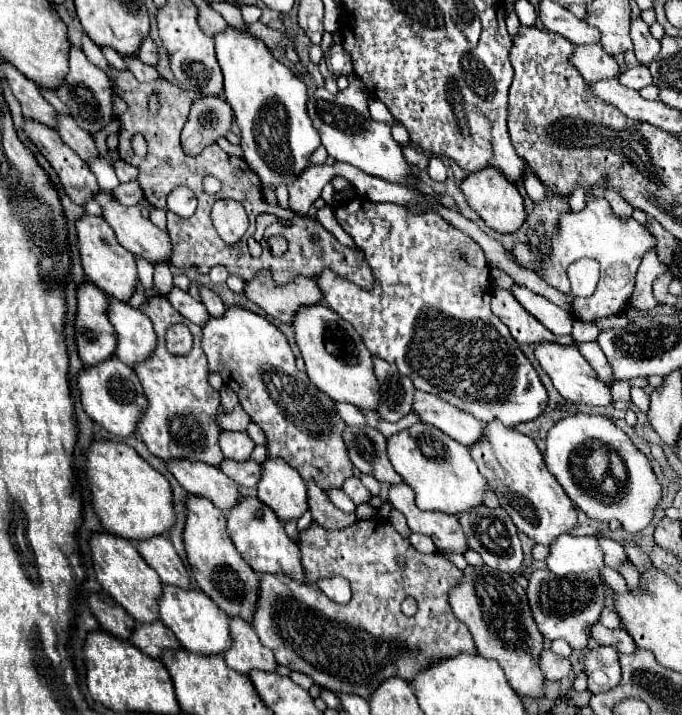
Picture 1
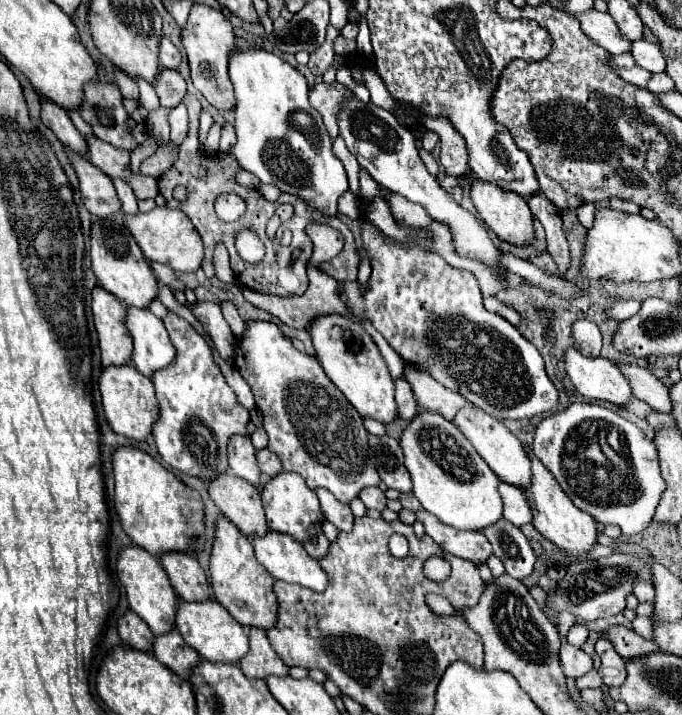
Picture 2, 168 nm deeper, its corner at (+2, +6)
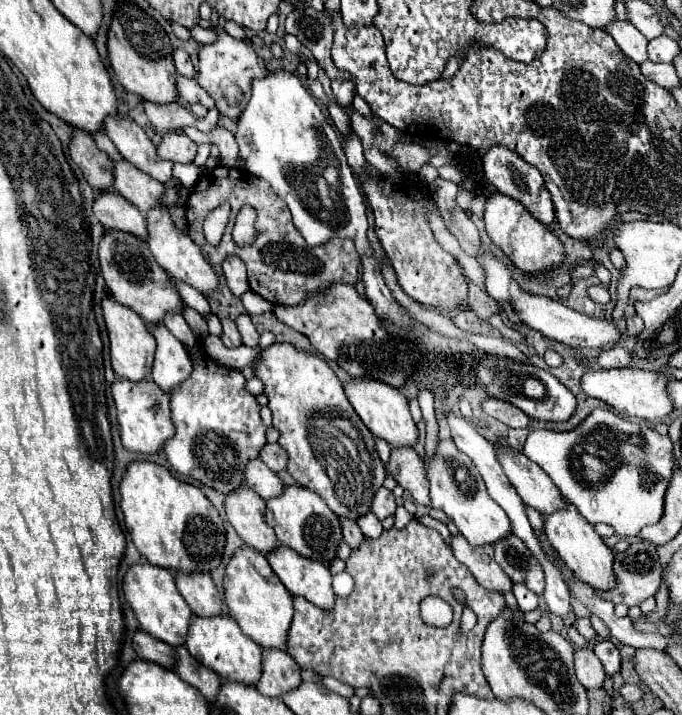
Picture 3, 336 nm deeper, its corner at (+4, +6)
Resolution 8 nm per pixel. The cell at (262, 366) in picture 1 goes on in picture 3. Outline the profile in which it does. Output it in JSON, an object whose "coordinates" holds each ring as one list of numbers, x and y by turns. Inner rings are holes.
{"coordinates":[[273,344,273,346,269,346,269,348,263,350,263,358,261,358,261,362,257,364,257,368,255,368,255,376,265,382,265,394,269,396,269,408,271,408,271,412,273,412,273,426,281,432,279,444,281,444,281,446,287,450,287,454,289,454,287,472,289,472,301,486,305,486,305,488,317,492,317,494,327,502,327,506,329,506,337,516,341,516,341,518,357,520,357,518,365,516,367,512,371,512,373,494,383,486,383,480,385,480,385,478,383,478,383,462,381,462,381,458,379,458,379,454,377,454,377,450,375,450,375,438,373,438,373,434,369,434,369,430,365,430,365,424,361,422,361,418,357,418,357,412,353,410,353,406,349,406,349,400,345,398,343,384,341,384,341,380,335,376,333,368,331,368,323,358,319,358,319,356,315,356,315,354,305,354,305,352,297,350,297,348,293,348,291,344]]}

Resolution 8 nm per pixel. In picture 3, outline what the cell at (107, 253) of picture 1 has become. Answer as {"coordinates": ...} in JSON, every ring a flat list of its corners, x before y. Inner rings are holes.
{"coordinates":[[109,230,99,244,99,260,101,260,101,272,105,278,105,284,107,284,109,292,113,294,113,298,119,304,135,310,149,326,161,324,165,314,169,314,169,312,181,314,185,310,185,302,183,302,181,294,177,292,173,280,155,262,147,244,143,244,139,238,135,238,127,232]]}

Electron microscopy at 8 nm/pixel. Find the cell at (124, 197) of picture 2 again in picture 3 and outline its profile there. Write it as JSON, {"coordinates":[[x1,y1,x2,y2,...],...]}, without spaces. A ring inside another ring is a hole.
{"coordinates":[[173,280,173,282,175,282,175,286,177,286,177,290,179,290,181,298,185,300,185,304,187,304,189,308,197,310,201,316,207,316,207,314,211,314,211,306,209,306,207,298,205,298,201,292,195,292,195,290,193,290,189,284,177,282,177,280]]}

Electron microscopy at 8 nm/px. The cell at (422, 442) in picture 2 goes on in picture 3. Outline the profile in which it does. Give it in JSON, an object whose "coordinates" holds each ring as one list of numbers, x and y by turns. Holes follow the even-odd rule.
{"coordinates":[[441,440,437,448,437,456,433,460,423,458,425,472,429,476,431,484,431,502,433,508,443,510,447,516,451,516,453,524,459,528,461,536,469,540,473,546,485,546,485,544,495,544,507,536,513,534,509,516,505,510,487,494,485,482,477,468,473,466,471,458,465,456,453,440]]}

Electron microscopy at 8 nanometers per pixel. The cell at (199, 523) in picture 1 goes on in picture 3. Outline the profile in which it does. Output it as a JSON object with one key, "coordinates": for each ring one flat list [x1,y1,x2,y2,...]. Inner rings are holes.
{"coordinates":[[239,548,225,572,225,602,231,616,241,630,263,648,279,648,287,652,287,634,293,620,293,596,281,586,281,580,273,574,267,558,253,548]]}

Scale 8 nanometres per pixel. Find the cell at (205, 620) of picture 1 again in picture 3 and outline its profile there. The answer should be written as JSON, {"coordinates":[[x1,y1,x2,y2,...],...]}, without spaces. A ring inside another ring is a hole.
{"coordinates":[[195,616,187,634,185,642,189,654,201,662,205,668,217,672,221,678,227,678,231,682,255,686,261,678,261,646,255,644,249,636,241,632,237,622,229,616,217,616,217,618,199,618]]}

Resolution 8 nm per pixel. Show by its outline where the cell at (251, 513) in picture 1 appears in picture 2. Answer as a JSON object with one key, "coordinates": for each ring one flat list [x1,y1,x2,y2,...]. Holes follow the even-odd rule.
{"coordinates":[[267,530,265,536,251,536,251,544,257,556,257,562,267,568,267,572,275,578,275,580,283,580,283,582,293,582,293,584,301,584,307,586,315,592,323,592,327,588,327,572,321,570,321,566,315,562,315,558,311,558,303,546,299,542,295,542,295,538,287,538,287,534,275,534,275,530]]}

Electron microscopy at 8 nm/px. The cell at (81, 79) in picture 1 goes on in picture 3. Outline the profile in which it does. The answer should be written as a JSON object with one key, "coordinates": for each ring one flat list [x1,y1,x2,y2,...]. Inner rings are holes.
{"coordinates":[[125,116,107,118,105,134,113,140,123,158,141,168,145,174,159,182,167,182,171,178,173,162,157,158,157,148,153,146,145,130,137,126,131,118]]}

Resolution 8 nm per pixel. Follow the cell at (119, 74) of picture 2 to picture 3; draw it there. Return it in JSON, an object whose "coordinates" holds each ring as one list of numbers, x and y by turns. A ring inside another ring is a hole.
{"coordinates":[[145,100,143,108,151,124,155,126,155,130,179,130,183,126,195,126,195,120,197,120,181,102,157,106]]}

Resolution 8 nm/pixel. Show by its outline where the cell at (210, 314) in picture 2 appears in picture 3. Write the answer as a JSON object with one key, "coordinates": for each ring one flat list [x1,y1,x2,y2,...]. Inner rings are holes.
{"coordinates":[[221,318,221,324,223,324,223,336,221,336,223,344,229,346,229,348,237,348,237,346,241,346,243,342,241,342,241,334,239,334,235,322,229,320,229,318]]}

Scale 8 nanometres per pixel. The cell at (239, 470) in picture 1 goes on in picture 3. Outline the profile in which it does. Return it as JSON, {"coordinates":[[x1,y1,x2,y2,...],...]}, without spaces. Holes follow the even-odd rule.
{"coordinates":[[267,444,261,450,261,460,273,470,273,472,281,472,287,466,287,454,279,444]]}

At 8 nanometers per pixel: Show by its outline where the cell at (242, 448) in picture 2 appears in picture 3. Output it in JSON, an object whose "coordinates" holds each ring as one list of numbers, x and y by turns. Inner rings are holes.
{"coordinates":[[259,458,249,462,249,466,245,470,245,484,265,500,269,500,273,496,279,496,285,488,281,478,273,470,269,470,265,466,265,462,259,460]]}

